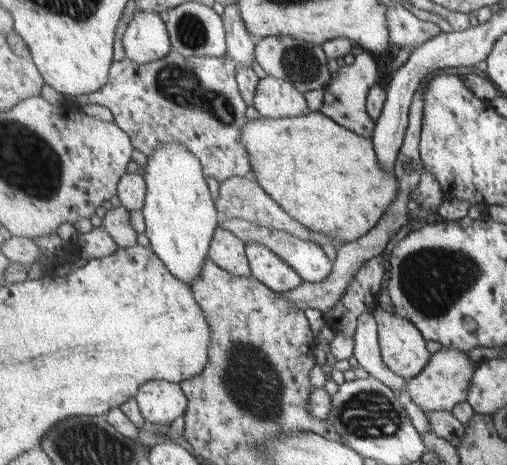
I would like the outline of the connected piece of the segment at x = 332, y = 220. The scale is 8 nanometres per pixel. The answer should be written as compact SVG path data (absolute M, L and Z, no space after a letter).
M310 110L306 115L286 119L260 117L248 120L240 132L240 140L248 150L252 179L294 220L337 245L356 242L368 235L400 196L399 177L395 170L388 172L383 168L370 136L348 130L321 111Z

